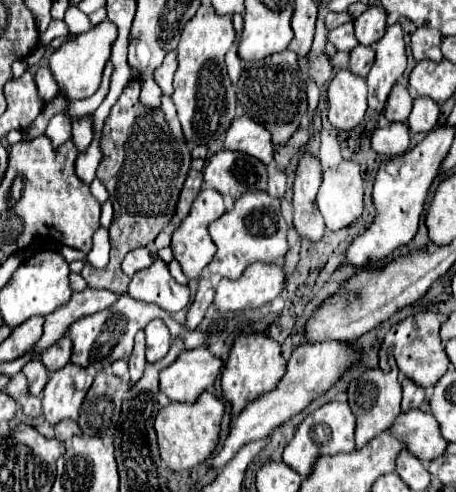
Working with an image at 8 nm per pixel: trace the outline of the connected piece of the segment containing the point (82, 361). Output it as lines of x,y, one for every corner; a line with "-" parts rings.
119,295
119,299
111,307
107,307
107,309
103,309
99,313
81,317
75,323
71,323
71,327
65,333
65,337
69,337
71,343
73,343
71,363
81,365
81,367
95,365
101,371
103,367
109,367
113,361
117,361
121,357
129,357
131,355
131,349
133,349
133,337
135,337
135,333
141,331
141,329
145,329
145,325
151,319
163,319
165,325
169,327
171,335
183,339
185,349
195,349
195,347
199,347
199,345
205,343
205,335
201,331
187,331
183,325
179,325
161,307
155,307
155,305
143,303
143,301
135,301
135,299
127,297
127,295

